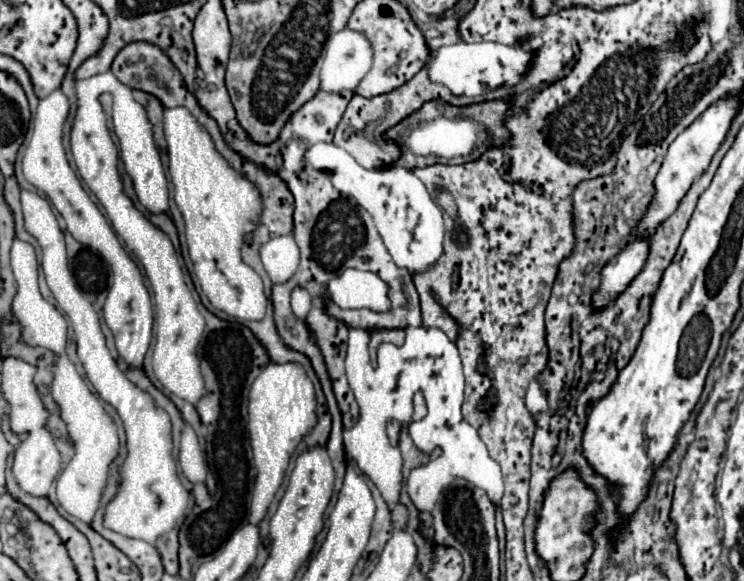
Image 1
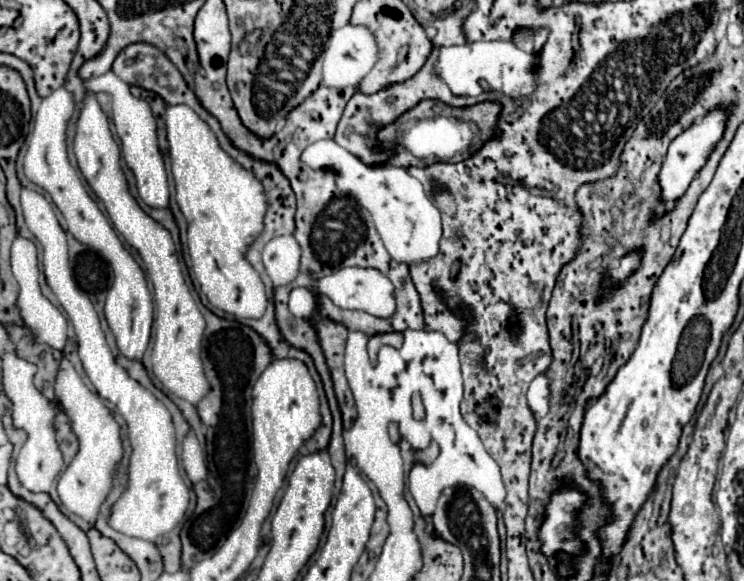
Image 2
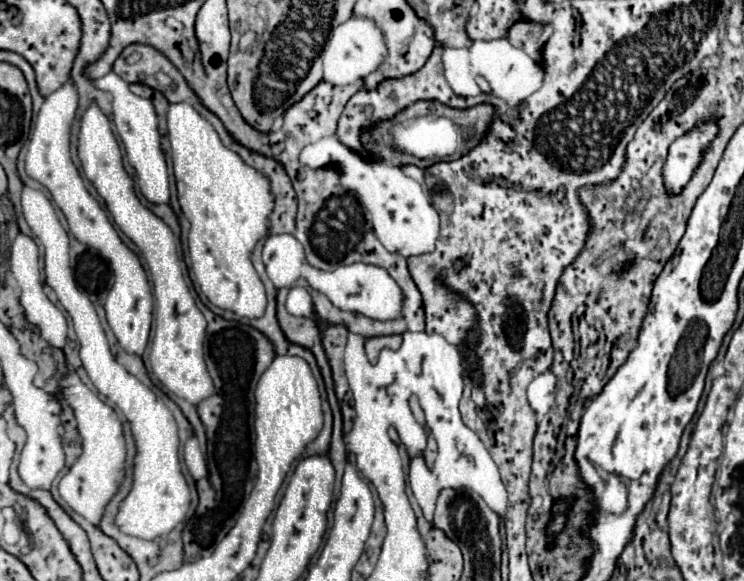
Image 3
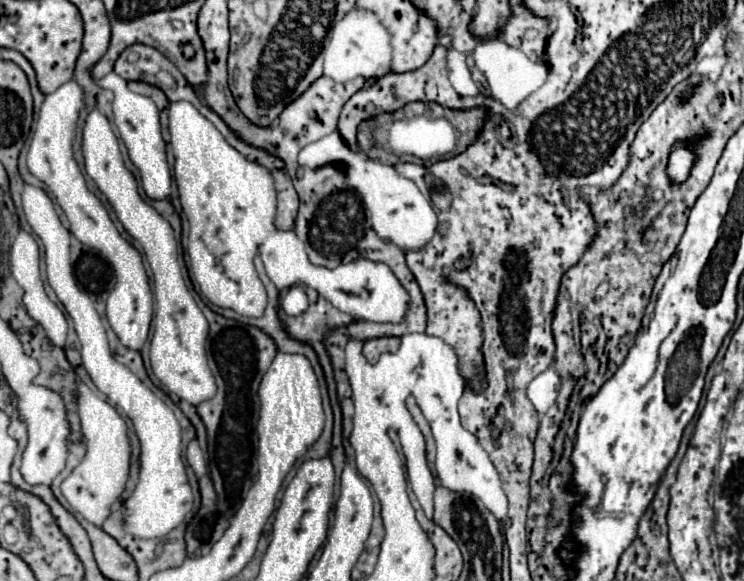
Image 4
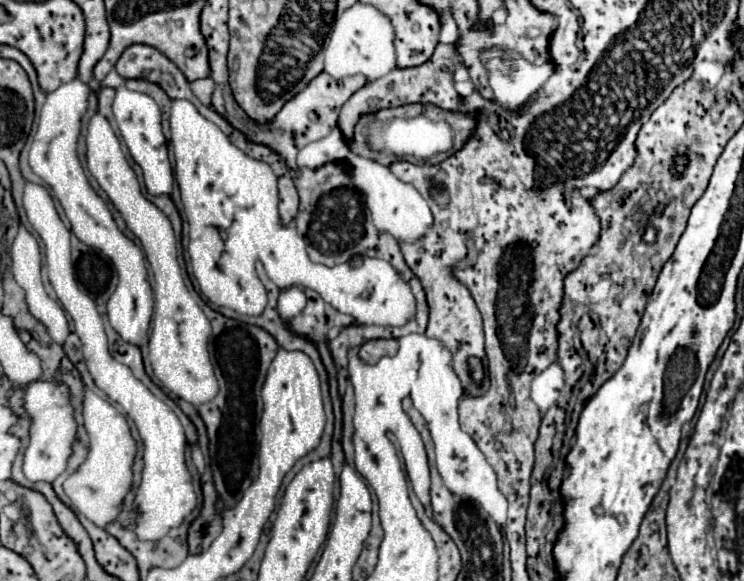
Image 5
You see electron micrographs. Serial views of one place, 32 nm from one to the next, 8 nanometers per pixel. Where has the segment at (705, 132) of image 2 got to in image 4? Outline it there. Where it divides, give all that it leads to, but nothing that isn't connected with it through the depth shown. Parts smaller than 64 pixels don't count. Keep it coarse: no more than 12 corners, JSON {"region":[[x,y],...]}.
{"region":[[678,142],[670,156],[668,176],[684,182],[692,168],[692,150]]}

